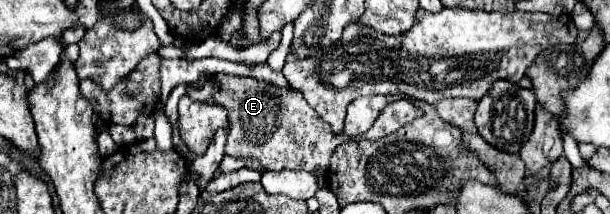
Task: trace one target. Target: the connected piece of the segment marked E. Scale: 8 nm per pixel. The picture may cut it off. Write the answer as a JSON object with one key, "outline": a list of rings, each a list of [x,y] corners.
{"outline":[[[217,74],[215,82],[215,104],[227,108],[231,134],[225,146],[225,154],[233,158],[253,158],[263,170],[315,170],[329,168],[331,152],[347,142],[347,136],[333,134],[331,126],[323,122],[315,110],[303,100],[303,96],[291,88],[275,88],[269,82]]]}

